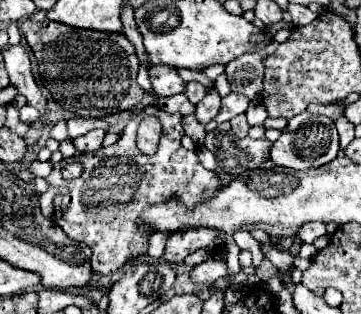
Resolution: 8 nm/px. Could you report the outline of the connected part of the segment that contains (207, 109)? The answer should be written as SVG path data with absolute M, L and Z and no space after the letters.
M207 86L207 94L205 94L205 98L197 104L197 112L195 112L197 120L199 120L203 126L217 116L217 112L219 112L219 102L221 102L221 96L219 96L217 88L215 88L215 86Z

